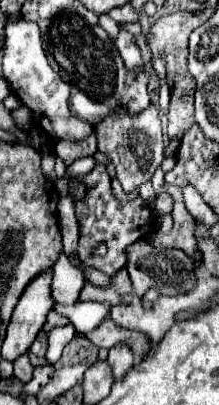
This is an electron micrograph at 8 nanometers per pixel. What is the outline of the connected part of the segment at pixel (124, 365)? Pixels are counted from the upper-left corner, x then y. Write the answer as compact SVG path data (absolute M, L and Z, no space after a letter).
M115 345L115 349L109 349L107 363L111 367L113 379L121 381L131 369L131 365L135 365L135 355L131 355L131 349L127 349L127 345Z

